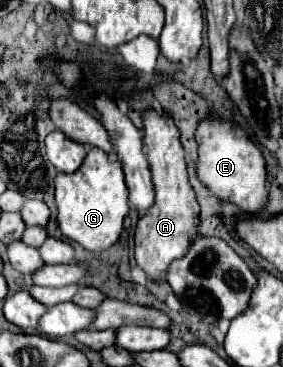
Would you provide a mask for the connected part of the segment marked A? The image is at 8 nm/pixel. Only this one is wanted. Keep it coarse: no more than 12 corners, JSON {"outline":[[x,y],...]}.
{"outline":[[144,113],[154,207],[136,225],[134,257],[166,281],[198,235],[200,205],[180,133]]}

